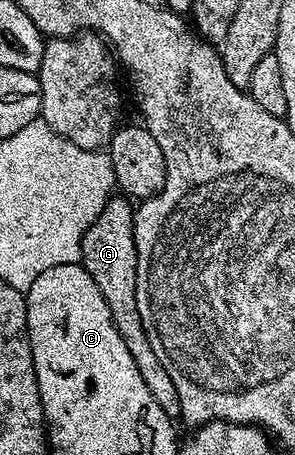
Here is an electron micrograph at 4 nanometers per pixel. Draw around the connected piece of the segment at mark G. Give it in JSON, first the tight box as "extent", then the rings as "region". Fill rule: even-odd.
{"extent":[80,196,180,416],"region":[[[113,196],[108,199],[106,208],[90,224],[86,236],[82,240],[80,262],[94,276],[94,284],[98,284],[98,292],[106,296],[106,304],[110,304],[110,316],[114,320],[114,328],[118,328],[118,336],[126,343],[130,356],[134,356],[134,364],[138,372],[142,372],[142,380],[146,380],[146,388],[150,388],[150,396],[158,400],[162,412],[169,416],[180,413],[178,391],[174,389],[174,380],[166,372],[166,367],[154,356],[154,347],[146,336],[146,328],[142,328],[142,320],[138,316],[138,256],[134,248],[134,206],[127,197]]]}

